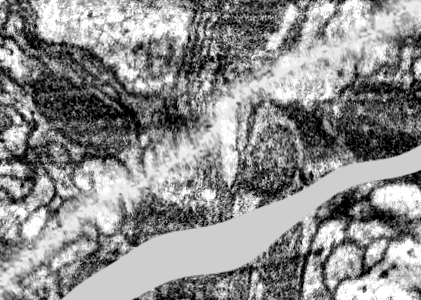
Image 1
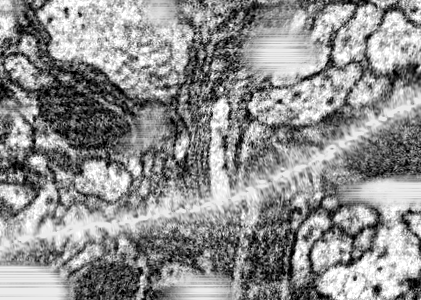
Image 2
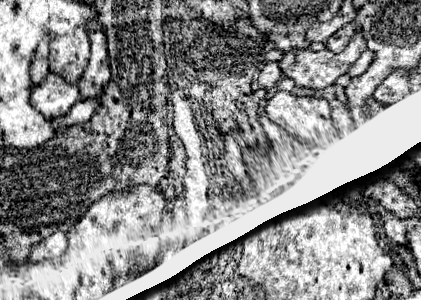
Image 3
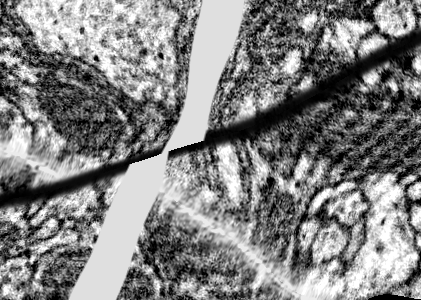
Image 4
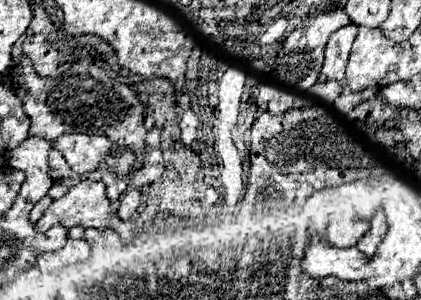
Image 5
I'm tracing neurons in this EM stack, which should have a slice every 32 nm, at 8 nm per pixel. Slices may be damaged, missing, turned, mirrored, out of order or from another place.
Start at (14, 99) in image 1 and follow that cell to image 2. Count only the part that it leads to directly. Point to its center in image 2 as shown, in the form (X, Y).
(70, 117)

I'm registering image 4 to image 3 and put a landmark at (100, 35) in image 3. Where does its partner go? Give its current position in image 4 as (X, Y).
(297, 261)

